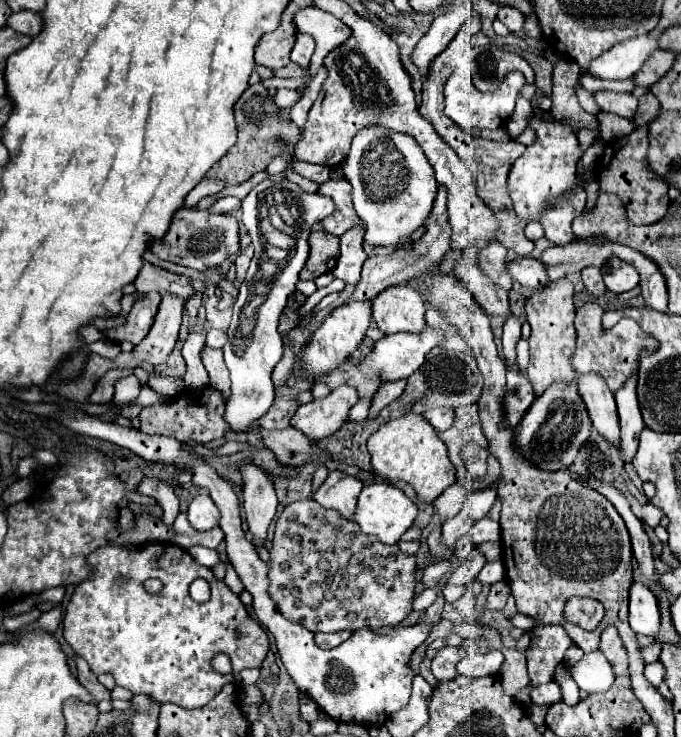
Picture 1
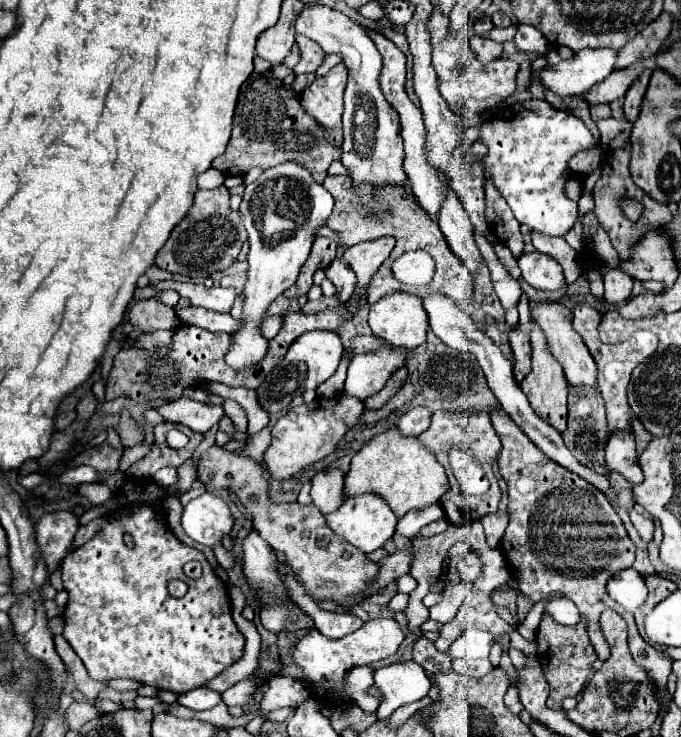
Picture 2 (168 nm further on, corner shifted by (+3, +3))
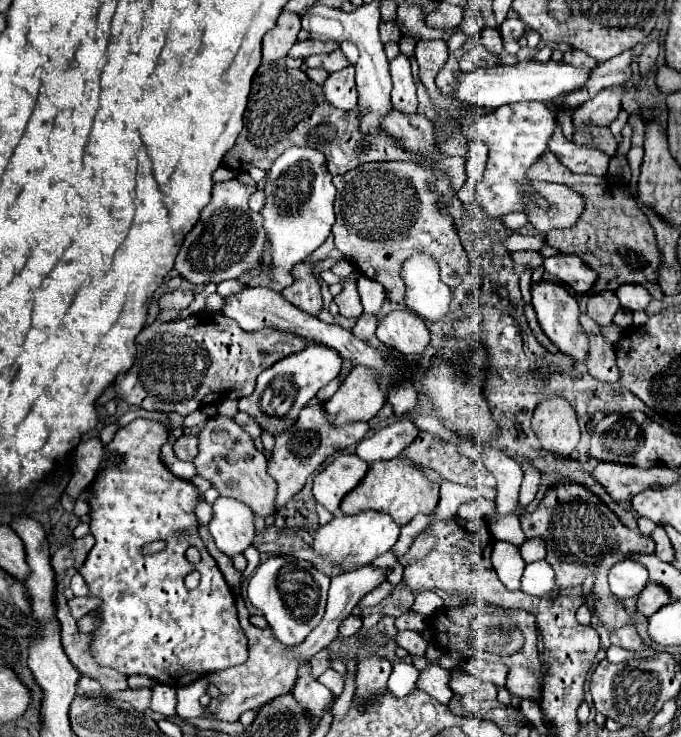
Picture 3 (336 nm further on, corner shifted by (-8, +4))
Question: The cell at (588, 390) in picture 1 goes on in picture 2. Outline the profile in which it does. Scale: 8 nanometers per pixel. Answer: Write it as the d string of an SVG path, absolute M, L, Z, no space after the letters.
M539 302L533 310L531 310L531 322L535 322L541 332L545 334L545 342L549 346L549 352L561 362L567 382L573 386L589 386L595 388L597 386L597 366L593 356L589 354L583 338L573 330L573 310L565 308L559 302Z

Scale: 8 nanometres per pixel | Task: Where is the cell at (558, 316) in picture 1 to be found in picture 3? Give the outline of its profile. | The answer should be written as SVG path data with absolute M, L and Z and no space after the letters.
M562 397L544 399L534 411L532 429L540 445L556 455L570 455L580 441L580 427L570 403Z

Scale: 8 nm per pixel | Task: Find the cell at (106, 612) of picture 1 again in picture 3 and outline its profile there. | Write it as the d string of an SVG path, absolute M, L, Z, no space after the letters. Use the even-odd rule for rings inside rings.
M140 417L118 429L112 443L106 445L108 451L122 455L122 463L106 463L92 483L90 531L96 539L96 545L88 553L78 573L88 583L88 597L102 601L102 605L96 609L100 625L90 633L90 649L96 663L116 669L124 677L144 675L170 687L184 687L204 675L244 663L248 659L248 637L238 623L232 589L220 573L216 561L210 557L206 545L198 537L194 507L202 499L202 493L198 493L190 481L172 475L160 459L160 447L166 443L166 439L168 431L162 423ZM154 541L164 541L166 547L154 555L142 555L140 547ZM190 547L196 547L202 555L200 563L196 565L186 559L186 551ZM192 571L198 571L202 579L200 585L190 591L184 585L184 577Z

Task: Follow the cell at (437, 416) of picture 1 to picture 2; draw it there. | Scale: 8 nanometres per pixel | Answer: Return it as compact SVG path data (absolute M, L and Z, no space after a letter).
M417 406L399 418L397 430L403 436L419 436L421 432L425 432L425 428L429 428L429 420L431 420L431 410Z

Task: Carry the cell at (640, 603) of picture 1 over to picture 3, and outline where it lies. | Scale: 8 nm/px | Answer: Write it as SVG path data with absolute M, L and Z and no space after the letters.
M620 561L608 575L610 591L620 599L636 599L648 585L648 571L638 561Z

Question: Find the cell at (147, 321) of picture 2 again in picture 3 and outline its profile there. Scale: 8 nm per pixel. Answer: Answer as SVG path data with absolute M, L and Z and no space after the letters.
M172 291L172 293L166 293L158 299L158 307L160 309L176 309L176 311L184 311L190 303L192 303L192 297L194 293L188 291Z

